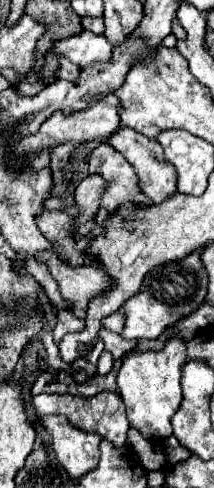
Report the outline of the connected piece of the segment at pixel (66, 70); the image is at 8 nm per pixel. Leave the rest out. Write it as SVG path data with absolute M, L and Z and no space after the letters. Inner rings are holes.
M62 60L62 62L60 62L60 68L58 68L58 72L56 72L56 74L58 74L58 76L66 76L66 80L74 82L74 80L78 78L80 70L78 70L74 64L70 64L68 60Z

